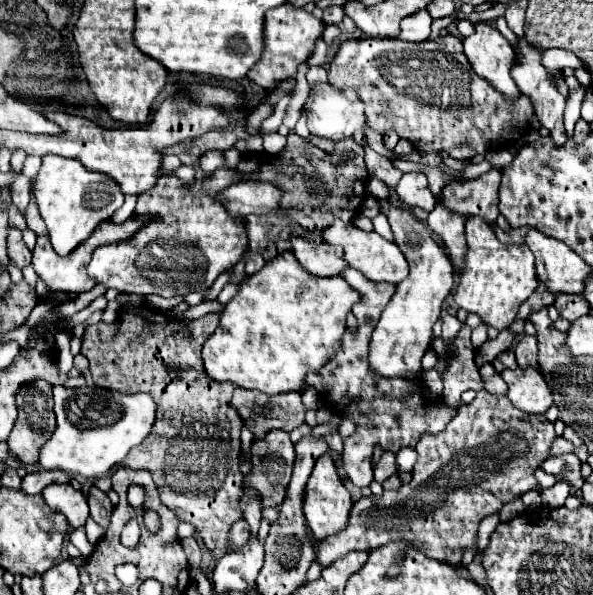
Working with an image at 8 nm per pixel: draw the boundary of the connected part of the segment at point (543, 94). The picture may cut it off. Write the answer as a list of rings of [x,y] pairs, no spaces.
[[[521,39],[521,41],[519,41],[519,53],[517,53],[517,57],[519,57],[519,63],[511,69],[511,77],[513,77],[513,81],[517,83],[521,95],[525,95],[525,97],[531,99],[539,123],[541,123],[543,127],[549,129],[549,135],[551,135],[553,145],[555,145],[555,147],[565,145],[565,141],[567,141],[567,133],[565,133],[565,127],[563,127],[565,97],[555,89],[551,77],[549,77],[547,71],[543,69],[543,65],[541,65],[541,51],[535,49],[535,47],[531,47],[525,39]]]

